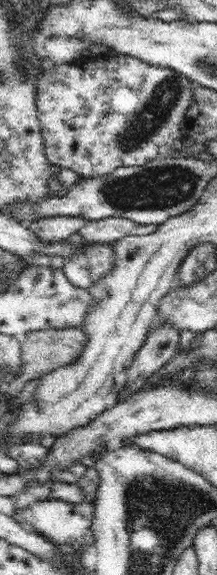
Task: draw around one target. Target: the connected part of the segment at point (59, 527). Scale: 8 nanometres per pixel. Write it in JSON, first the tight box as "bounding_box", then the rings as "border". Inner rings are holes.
{"bounding_box":[20,498,93,547],"border":[[[52,498],[44,502],[37,501],[20,512],[26,519],[26,525],[36,527],[55,545],[69,544],[77,547],[86,540],[93,543],[93,503],[79,505]]]}

